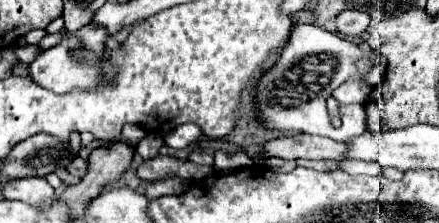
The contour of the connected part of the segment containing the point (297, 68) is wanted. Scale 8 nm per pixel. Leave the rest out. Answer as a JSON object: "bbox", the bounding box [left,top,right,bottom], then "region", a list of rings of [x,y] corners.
{"bbox":[254,24,372,142],"region":[[[314,24],[294,26],[292,36],[282,48],[278,62],[270,70],[266,70],[254,86],[254,100],[260,126],[266,130],[296,130],[306,134],[330,136],[340,142],[350,136],[362,134],[366,130],[366,112],[363,105],[340,106],[340,128],[332,126],[326,108],[326,98],[332,94],[334,88],[338,88],[356,72],[354,62],[362,56],[372,56],[372,52],[364,52],[358,44],[340,38],[338,34],[326,32],[324,28],[316,28]]]}

